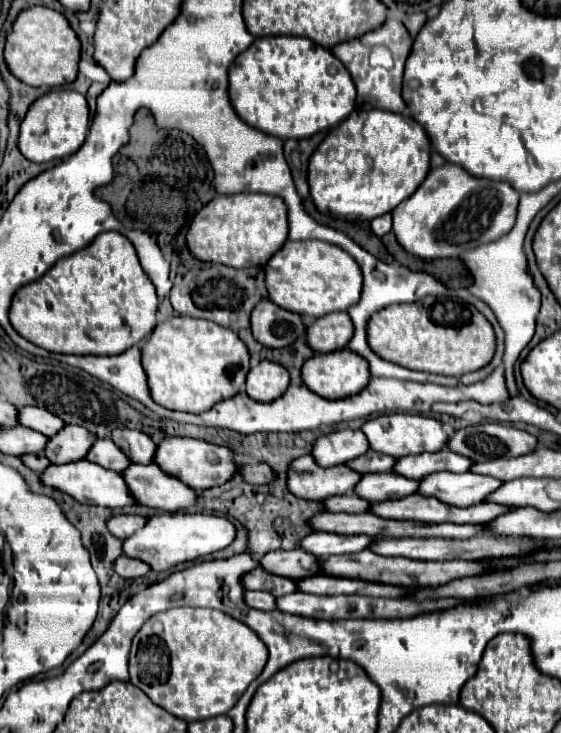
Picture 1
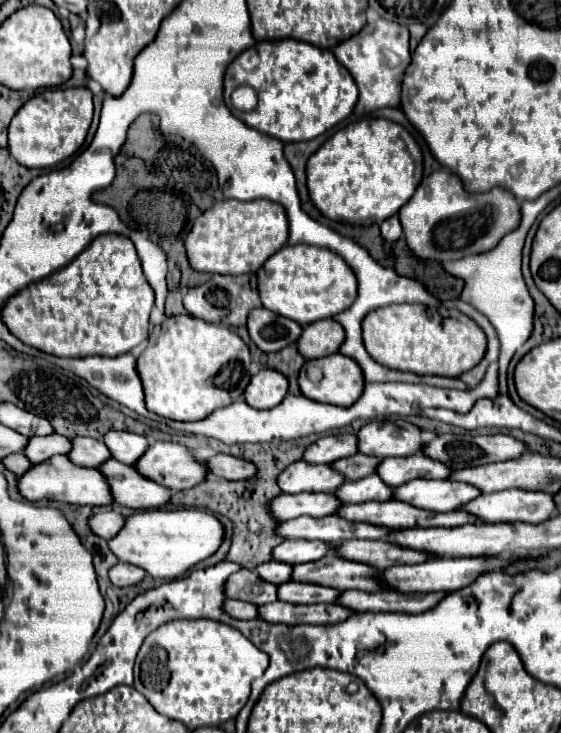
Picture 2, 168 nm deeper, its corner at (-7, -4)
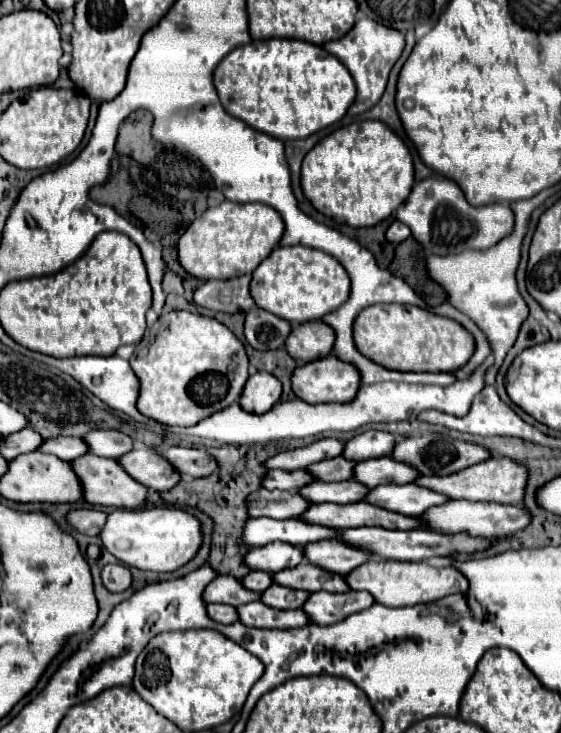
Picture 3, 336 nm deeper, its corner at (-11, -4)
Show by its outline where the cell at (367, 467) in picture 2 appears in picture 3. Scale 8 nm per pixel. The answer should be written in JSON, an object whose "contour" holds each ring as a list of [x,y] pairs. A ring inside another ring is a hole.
{"contour":[[[339,455],[339,457],[333,457],[331,461],[319,461],[319,465],[311,465],[311,469],[307,471],[315,473],[319,481],[347,481],[347,479],[353,479],[355,461],[349,461],[343,455]]]}

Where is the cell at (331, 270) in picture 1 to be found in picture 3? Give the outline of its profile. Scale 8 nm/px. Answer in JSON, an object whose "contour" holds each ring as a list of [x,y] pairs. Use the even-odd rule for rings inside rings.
{"contour":[[[305,245],[275,247],[273,253],[253,271],[251,295],[257,307],[285,317],[291,323],[305,323],[321,319],[323,315],[339,309],[351,293],[351,281],[343,265],[319,249]]]}

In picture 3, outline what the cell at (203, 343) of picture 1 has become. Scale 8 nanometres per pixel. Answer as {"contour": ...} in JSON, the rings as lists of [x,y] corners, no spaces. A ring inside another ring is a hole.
{"contour":[[[191,311],[163,313],[159,321],[145,333],[143,341],[135,347],[131,365],[135,365],[133,369],[141,381],[137,409],[161,423],[199,423],[199,419],[205,419],[207,415],[237,401],[249,377],[249,357],[245,345],[223,323]]]}

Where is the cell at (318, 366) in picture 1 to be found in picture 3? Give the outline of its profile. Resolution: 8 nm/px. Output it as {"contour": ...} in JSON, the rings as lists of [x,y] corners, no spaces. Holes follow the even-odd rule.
{"contour":[[[335,355],[303,363],[293,373],[293,393],[307,403],[347,403],[359,387],[359,369]]]}

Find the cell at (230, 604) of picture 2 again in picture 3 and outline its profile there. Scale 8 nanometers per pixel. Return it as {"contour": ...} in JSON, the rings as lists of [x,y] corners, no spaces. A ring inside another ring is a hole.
{"contour":[[[207,605],[207,613],[217,623],[233,623],[237,621],[237,609],[229,605]]]}

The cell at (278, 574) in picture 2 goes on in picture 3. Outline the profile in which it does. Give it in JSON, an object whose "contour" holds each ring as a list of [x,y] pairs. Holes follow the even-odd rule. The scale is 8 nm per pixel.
{"contour":[[[251,571],[243,579],[243,585],[253,591],[265,591],[271,583],[273,583],[273,573],[265,573],[265,571]]]}

